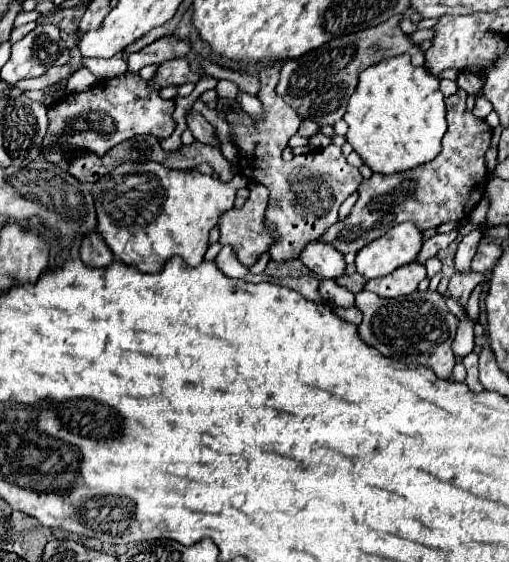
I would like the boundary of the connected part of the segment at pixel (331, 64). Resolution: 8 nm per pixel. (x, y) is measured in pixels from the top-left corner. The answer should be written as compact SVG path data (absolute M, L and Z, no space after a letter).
M394 16L376 28L366 28L360 32L338 36L326 42L324 46L306 52L300 58L286 60L280 70L280 82L276 86L276 94L282 96L284 102L304 118L310 118L318 124L338 122L346 112L346 104L358 84L358 74L364 68L378 64L384 58L400 54L410 54L414 66L424 66L424 54L420 46L400 30L398 26L400 22L402 16Z

